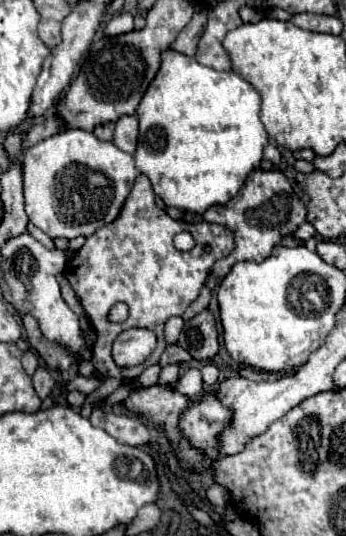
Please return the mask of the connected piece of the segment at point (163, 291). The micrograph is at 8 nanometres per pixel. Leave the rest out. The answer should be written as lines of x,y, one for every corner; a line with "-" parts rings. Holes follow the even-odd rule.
139,174
137,180
135,180
135,186
127,198
127,202
123,204
121,208
121,214
115,222
99,228
93,236
87,236
87,242
83,244
83,248
67,262
65,266
65,278
69,280
71,288
75,290
77,298
81,300
87,316
91,318
91,326
95,328
97,332
97,340
95,340
95,346
93,346
93,358
91,362
95,364
95,368
107,376
107,378
137,378
147,366
151,364
157,364
159,362
159,356
163,354
167,342
165,342
165,334
163,334
163,326
165,322
171,318
171,316
181,316
185,312
185,308
199,296
209,272
211,272
211,266
229,256
231,254
231,248
233,248
233,236
231,232
227,232
227,228
223,228
221,224
211,224
211,222
195,222
195,224
189,224
189,222
183,222
183,220
173,220
165,210
157,208
155,204
155,194
153,194
153,188
151,188
151,182
145,174
-
177,232
189,232
193,238
195,238
195,246
187,252
181,252
173,246
173,236
-
203,246
211,246
211,252
205,252
-
117,302
125,302
129,306
129,318
121,324
111,324
107,320
107,312
111,310
113,304
-
129,328
147,328
147,330
153,330
157,334
157,348
149,354
149,358
139,364
139,366
133,366
133,368
121,368
113,362
111,358
111,346
113,346
113,340
123,332
123,330
129,330

